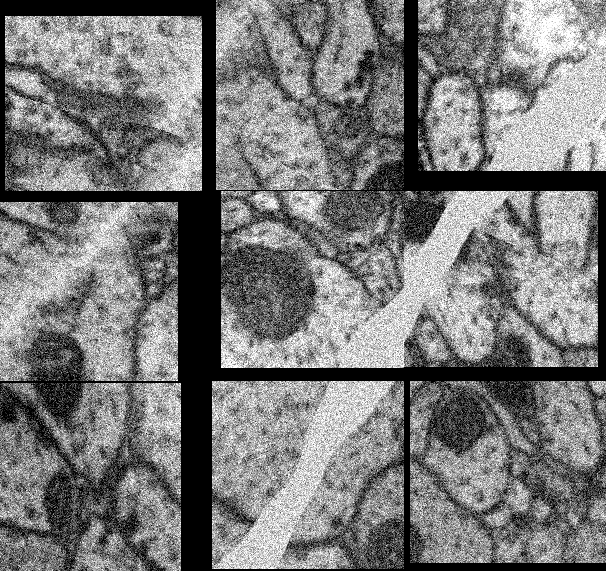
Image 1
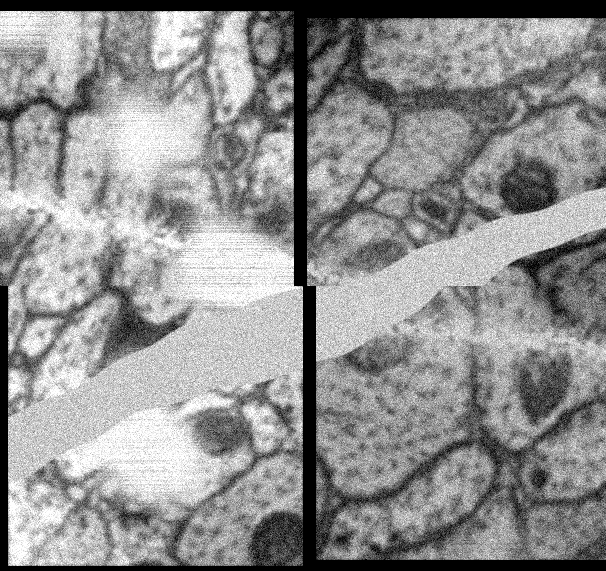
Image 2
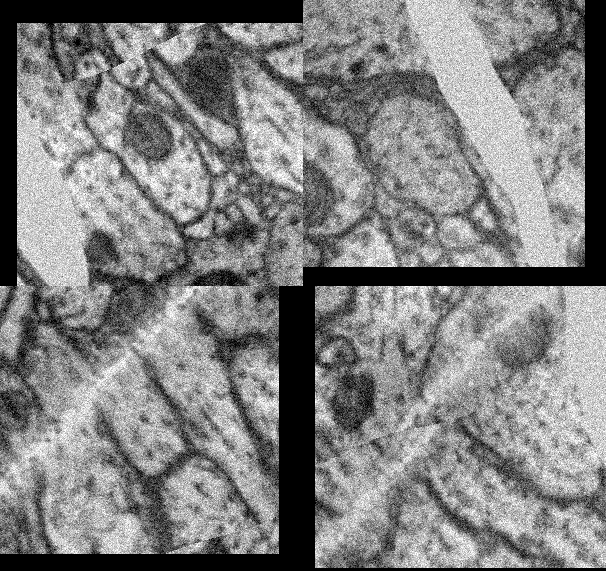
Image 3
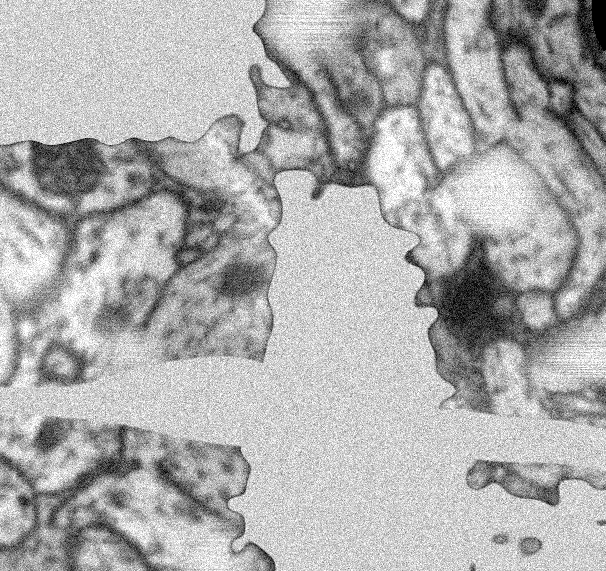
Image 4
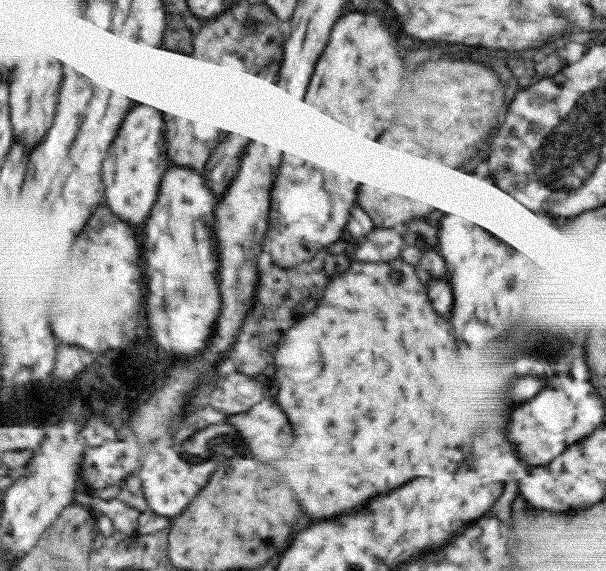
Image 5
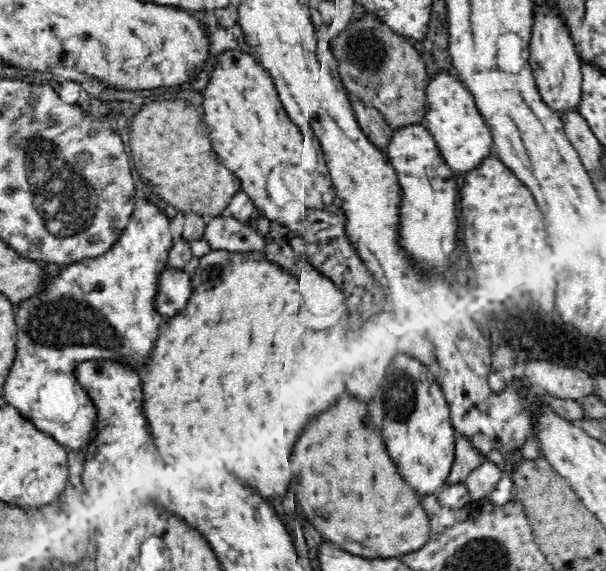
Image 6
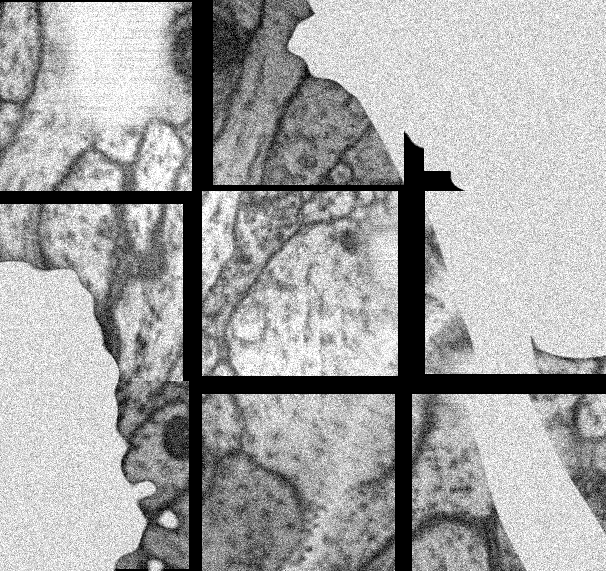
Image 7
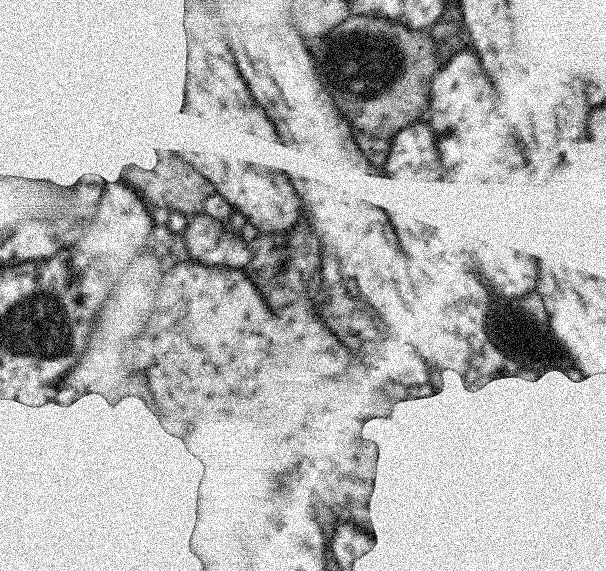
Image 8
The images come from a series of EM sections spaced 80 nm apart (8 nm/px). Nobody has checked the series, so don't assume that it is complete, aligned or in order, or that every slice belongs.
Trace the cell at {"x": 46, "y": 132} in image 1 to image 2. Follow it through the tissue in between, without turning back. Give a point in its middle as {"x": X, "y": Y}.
{"x": 600, "y": 87}

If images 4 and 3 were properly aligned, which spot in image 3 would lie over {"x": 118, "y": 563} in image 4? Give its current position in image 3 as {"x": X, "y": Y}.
{"x": 428, "y": 511}

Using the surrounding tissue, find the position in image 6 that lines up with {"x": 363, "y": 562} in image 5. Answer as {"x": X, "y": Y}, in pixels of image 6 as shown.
{"x": 223, "y": 536}

